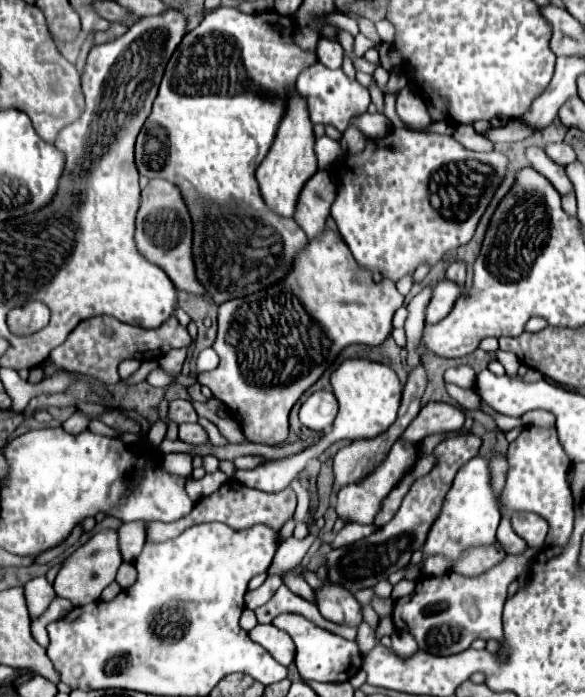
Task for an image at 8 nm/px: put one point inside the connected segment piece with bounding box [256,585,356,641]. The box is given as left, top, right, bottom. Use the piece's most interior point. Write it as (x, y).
(284, 601)

